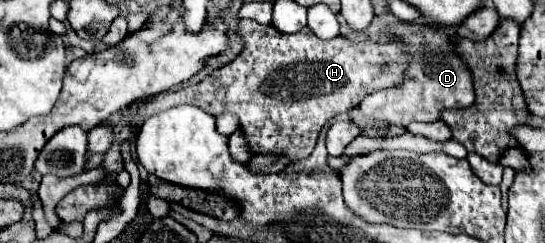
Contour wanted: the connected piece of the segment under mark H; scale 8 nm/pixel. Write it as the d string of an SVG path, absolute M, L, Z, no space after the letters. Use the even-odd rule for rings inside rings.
M242 19L240 35L246 47L230 65L216 69L200 83L188 85L186 89L180 89L176 93L168 91L138 101L138 105L144 107L144 115L140 111L118 111L106 119L114 133L114 143L110 145L102 161L106 177L96 185L78 187L64 199L60 199L60 203L56 205L56 213L62 223L84 221L86 213L92 209L110 207L110 215L106 219L118 213L118 201L124 193L124 189L114 179L124 169L120 145L124 141L130 141L146 121L146 117L154 113L154 109L148 105L176 107L188 103L198 105L210 115L222 115L224 111L234 113L240 117L240 127L244 129L246 141L254 153L286 153L290 161L298 161L312 153L316 137L328 119L358 107L360 101L372 91L400 85L408 61L406 47L398 41L352 43L346 37L322 41L312 33L310 27L286 35L272 25L260 25L252 19ZM108 175L114 177L108 179Z

